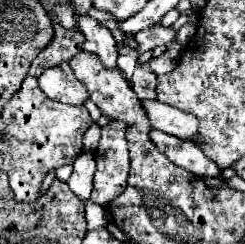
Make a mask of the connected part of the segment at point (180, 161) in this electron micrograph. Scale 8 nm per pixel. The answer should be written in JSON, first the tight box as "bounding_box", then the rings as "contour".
{"bounding_box":[151,130,221,178],"contour":[[[159,130],[151,132],[151,140],[155,142],[155,146],[177,166],[189,170],[195,176],[209,176],[209,178],[217,178],[221,174],[221,168],[209,160],[203,150],[193,144],[193,142],[185,142],[179,140],[171,134],[163,134]]]}

